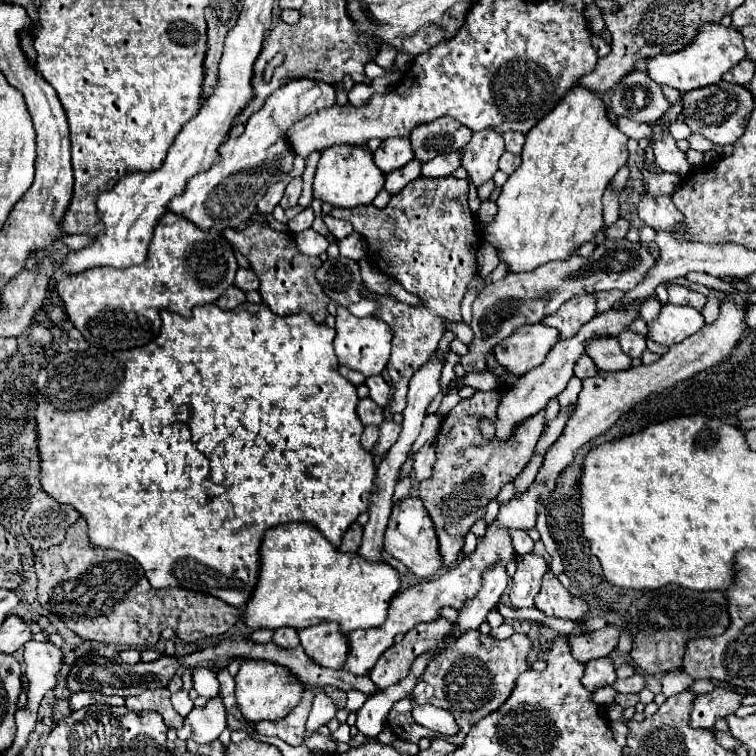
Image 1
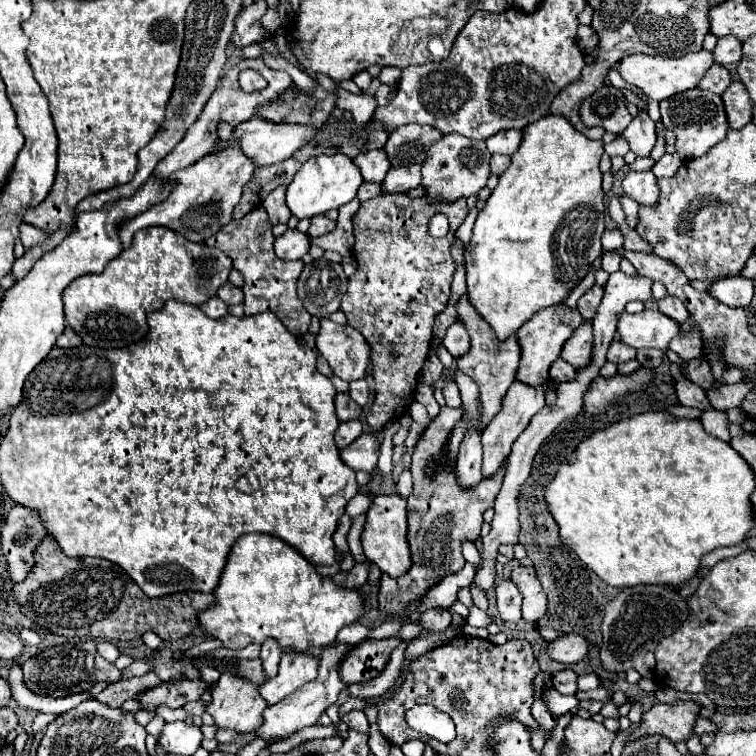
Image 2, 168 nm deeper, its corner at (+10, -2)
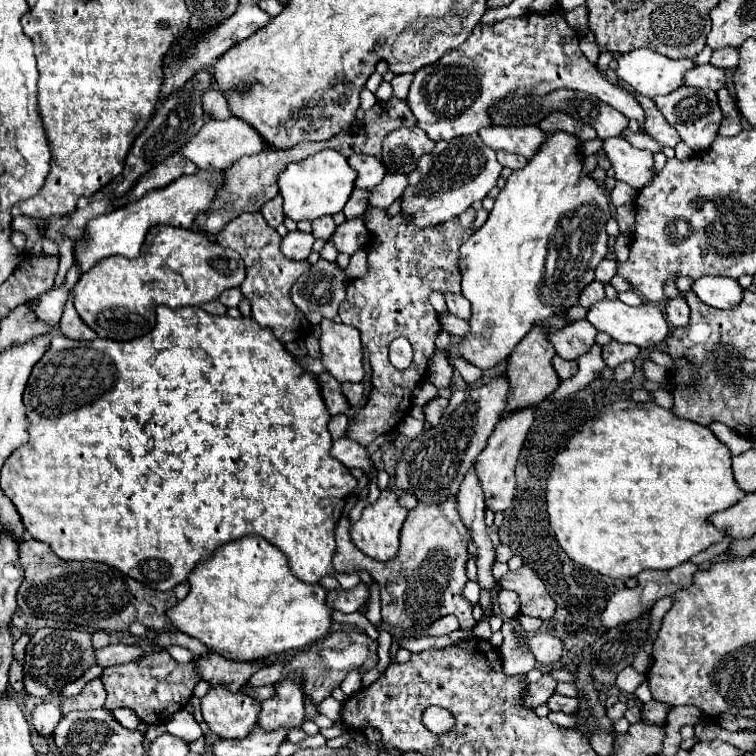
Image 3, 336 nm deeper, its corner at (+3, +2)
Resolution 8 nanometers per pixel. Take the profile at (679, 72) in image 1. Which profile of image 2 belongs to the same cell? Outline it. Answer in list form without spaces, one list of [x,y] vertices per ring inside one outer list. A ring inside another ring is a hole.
[[[707,49],[695,51],[695,53],[679,57],[679,59],[653,59],[649,55],[637,53],[637,55],[627,55],[625,59],[621,59],[619,73],[629,85],[635,85],[635,87],[643,89],[647,99],[663,101],[663,99],[669,99],[675,93],[683,93],[687,89],[697,87],[697,83],[701,81],[701,77],[709,71],[709,67],[713,63],[715,63],[715,57]]]

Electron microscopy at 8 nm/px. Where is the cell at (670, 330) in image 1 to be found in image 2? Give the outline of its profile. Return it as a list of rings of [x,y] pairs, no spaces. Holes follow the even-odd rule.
[[[645,309],[637,315],[623,313],[619,317],[617,331],[621,333],[621,341],[635,349],[655,347],[667,351],[669,341],[679,335],[681,325],[661,311]]]

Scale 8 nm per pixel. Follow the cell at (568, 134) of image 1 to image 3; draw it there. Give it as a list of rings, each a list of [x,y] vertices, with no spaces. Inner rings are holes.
[[[566,133],[548,137],[528,165],[506,179],[506,187],[496,197],[488,221],[460,247],[458,269],[462,275],[462,295],[472,305],[472,317],[468,321],[470,331],[460,341],[460,355],[482,371],[494,369],[498,363],[506,361],[538,321],[566,313],[576,305],[582,289],[592,283],[596,265],[608,253],[608,193],[590,175],[580,177],[584,161],[578,155],[578,145],[580,141]]]

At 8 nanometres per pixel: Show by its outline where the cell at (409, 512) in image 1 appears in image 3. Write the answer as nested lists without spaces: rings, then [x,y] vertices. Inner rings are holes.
[[[390,489],[382,491],[378,501],[368,505],[364,511],[362,511],[362,517],[350,525],[350,539],[352,543],[362,551],[366,553],[368,557],[372,559],[378,559],[378,561],[390,561],[392,557],[396,557],[398,553],[398,547],[400,547],[400,529],[402,529],[402,523],[404,523],[404,517],[406,517],[406,509],[398,505],[398,497],[396,493],[392,493]]]

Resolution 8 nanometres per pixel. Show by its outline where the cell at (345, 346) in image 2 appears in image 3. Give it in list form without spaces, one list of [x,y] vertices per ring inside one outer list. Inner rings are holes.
[[[322,321],[320,327],[320,361],[324,369],[338,383],[360,383],[364,377],[360,333],[350,325],[334,321]]]

